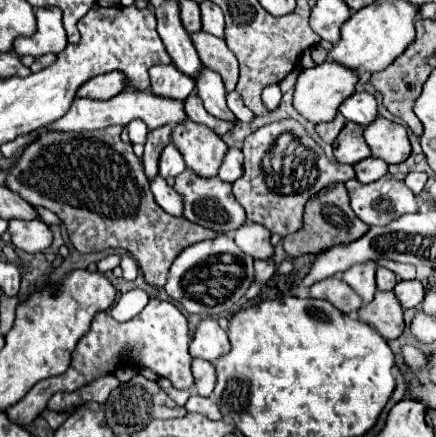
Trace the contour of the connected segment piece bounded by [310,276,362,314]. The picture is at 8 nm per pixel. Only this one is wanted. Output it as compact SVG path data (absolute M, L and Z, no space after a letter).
M332 276L310 286L310 296L332 302L344 314L350 314L362 306L362 298L340 278Z

